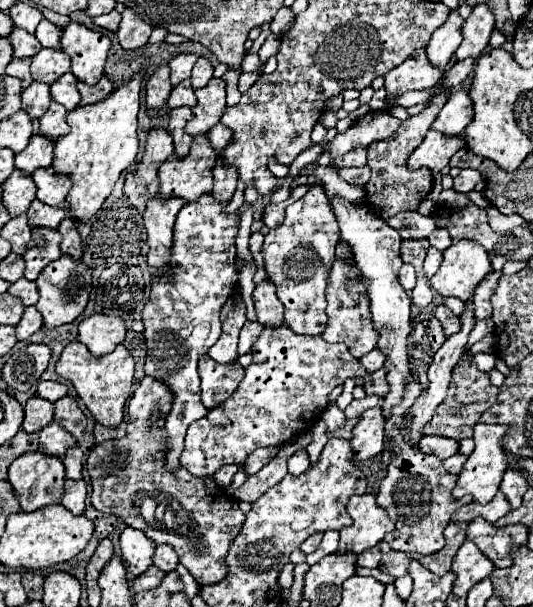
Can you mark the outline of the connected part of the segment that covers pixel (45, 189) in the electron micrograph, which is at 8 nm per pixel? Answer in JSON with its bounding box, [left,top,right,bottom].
[33,167,71,207]

